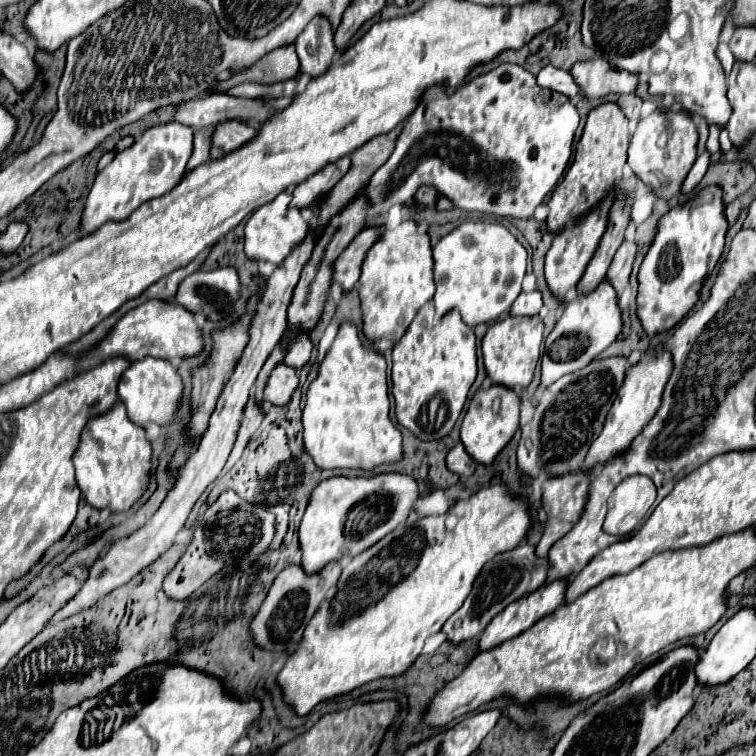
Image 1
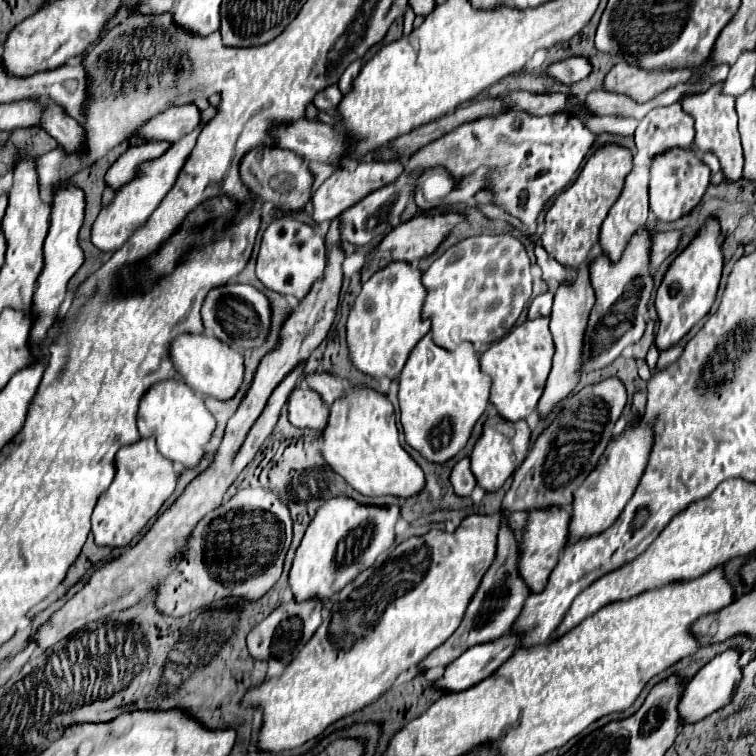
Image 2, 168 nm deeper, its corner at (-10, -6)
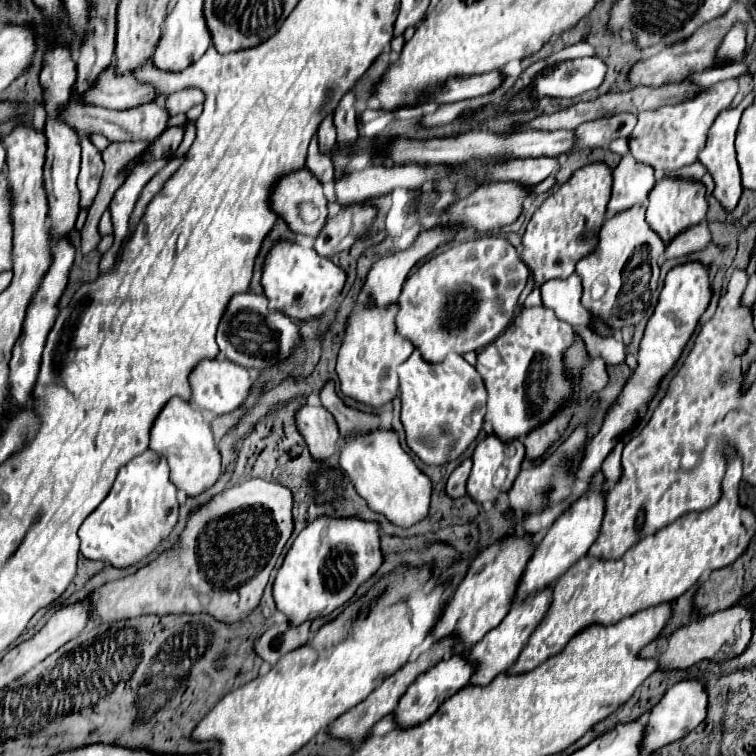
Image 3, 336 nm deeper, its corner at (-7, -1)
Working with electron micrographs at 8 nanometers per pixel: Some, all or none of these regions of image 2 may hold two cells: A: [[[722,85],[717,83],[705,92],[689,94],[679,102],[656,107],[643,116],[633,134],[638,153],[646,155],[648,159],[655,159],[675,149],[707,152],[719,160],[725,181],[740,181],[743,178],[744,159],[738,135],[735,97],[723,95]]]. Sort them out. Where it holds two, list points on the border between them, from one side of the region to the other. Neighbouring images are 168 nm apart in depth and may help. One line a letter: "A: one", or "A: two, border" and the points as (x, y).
A: two, border (679, 101), (681, 106), (694, 119), (694, 148)

